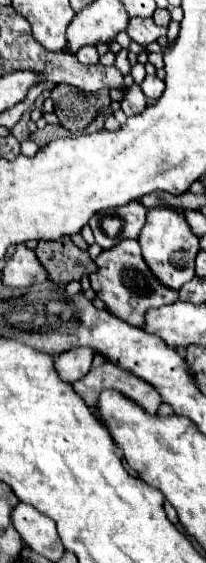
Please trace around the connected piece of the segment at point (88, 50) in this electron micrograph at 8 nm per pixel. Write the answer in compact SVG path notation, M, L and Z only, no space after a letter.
M83 46L77 50L77 60L83 64L97 64L99 62L99 54L95 50L95 46Z

